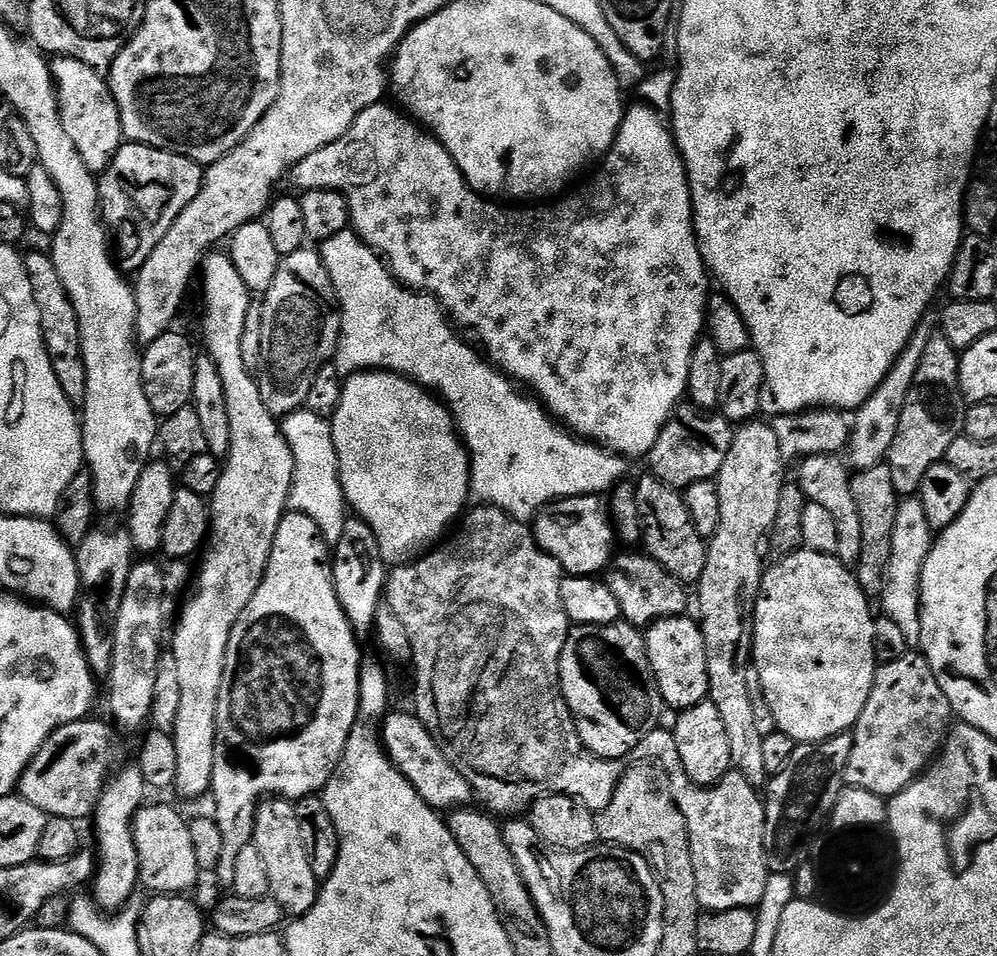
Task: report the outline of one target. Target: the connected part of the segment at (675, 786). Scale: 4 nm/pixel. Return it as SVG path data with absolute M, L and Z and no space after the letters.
M671 731L649 732L635 750L640 758L654 758L668 776L668 786L684 819L690 822L688 846L698 886L698 902L704 912L735 908L755 909L762 902L770 875L764 857L766 814L761 793L741 772L729 770L716 784L695 784L680 761L676 737Z

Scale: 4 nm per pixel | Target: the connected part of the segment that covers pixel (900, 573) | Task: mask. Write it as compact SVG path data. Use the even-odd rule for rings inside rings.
M901 499L896 505L896 516L892 519L892 545L882 612L890 618L890 622L895 622L902 629L902 635L910 642L919 641L920 638L920 578L933 543L934 530L926 522L926 510L922 510L920 499Z

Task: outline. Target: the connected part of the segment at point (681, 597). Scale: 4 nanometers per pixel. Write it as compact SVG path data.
M641 554L641 556L617 555L604 569L602 579L606 586L610 586L614 598L618 598L621 617L641 630L647 629L648 625L653 624L656 620L667 616L683 616L689 611L689 589L647 554Z

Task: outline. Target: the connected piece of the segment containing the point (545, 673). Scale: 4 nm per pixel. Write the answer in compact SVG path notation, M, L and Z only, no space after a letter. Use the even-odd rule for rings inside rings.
M476 506L476 509L472 513L469 511L468 516L468 529L457 538L453 544L448 544L445 548L437 547L435 550L429 551L427 554L415 559L411 564L401 564L399 566L393 567L391 569L390 575L386 580L386 604L387 607L392 609L392 613L398 618L398 622L402 622L402 626L406 626L406 634L410 634L410 646L412 647L412 658L410 661L411 667L416 667L416 708L414 707L414 715L419 718L419 720L424 723L426 730L432 735L432 737L438 742L438 746L442 750L442 754L447 760L453 764L454 767L466 779L469 784L472 785L472 790L477 801L481 800L485 804L483 807L487 809L489 813L495 814L497 817L504 816L503 818L512 818L523 810L531 809L532 803L538 797L545 794L559 794L562 796L569 796L574 798L578 803L584 804L593 812L601 812L606 810L606 806L610 806L610 798L614 794L616 789L616 784L620 781L621 776L624 774L626 767L624 760L601 760L600 757L595 756L591 750L584 747L582 738L578 734L576 729L576 723L572 717L572 711L568 709L568 704L564 700L564 695L560 689L560 655L564 649L564 643L568 637L570 631L570 621L568 615L562 610L562 594L560 593L560 582L562 579L562 569L553 556L546 554L541 548L536 545L536 537L534 535L533 529L529 527L527 523L523 520L514 520L508 513L503 512L501 508L493 508L491 506Z

